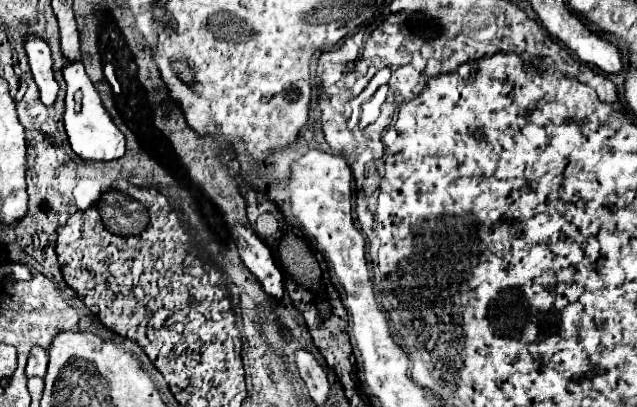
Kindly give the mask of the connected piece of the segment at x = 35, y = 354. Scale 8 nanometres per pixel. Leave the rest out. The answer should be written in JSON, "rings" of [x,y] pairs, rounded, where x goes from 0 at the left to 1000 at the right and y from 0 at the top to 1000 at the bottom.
{"rings":[[[50,853],[41,892],[41,926],[69,926],[75,897],[75,867],[66,853]]]}

